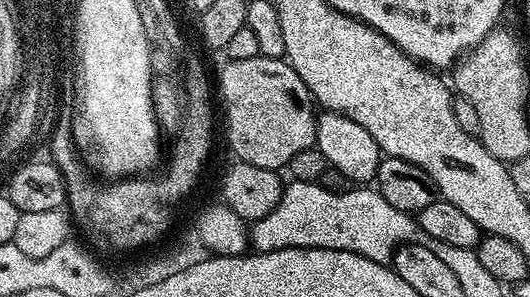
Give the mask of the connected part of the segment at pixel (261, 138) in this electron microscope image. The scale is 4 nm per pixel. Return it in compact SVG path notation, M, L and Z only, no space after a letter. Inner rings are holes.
M260 56L224 63L219 70L217 90L223 93L223 110L227 113L227 142L238 161L282 171L297 152L316 145L317 110L290 62Z

